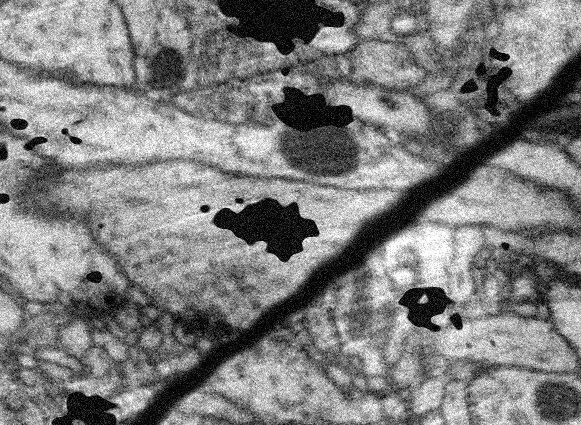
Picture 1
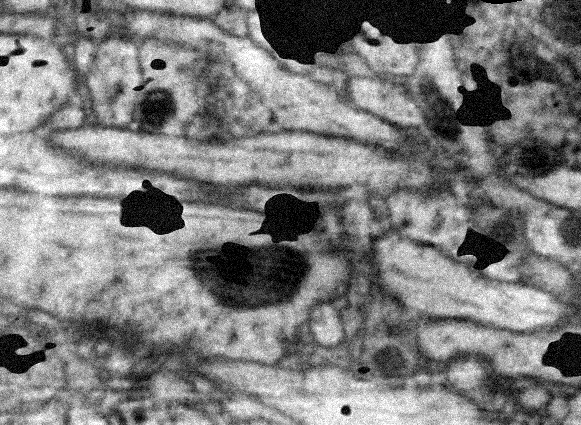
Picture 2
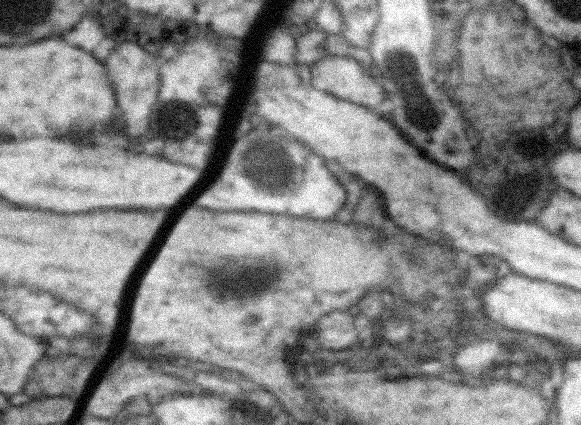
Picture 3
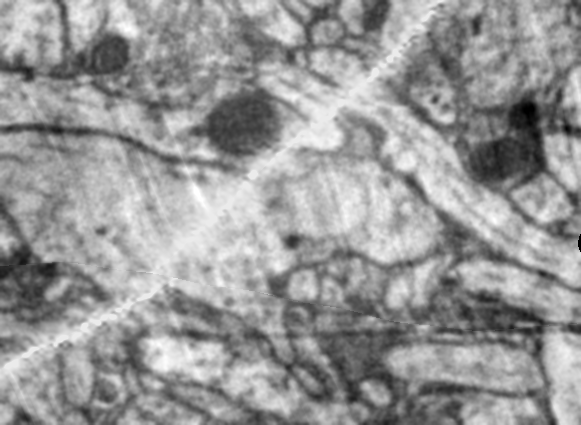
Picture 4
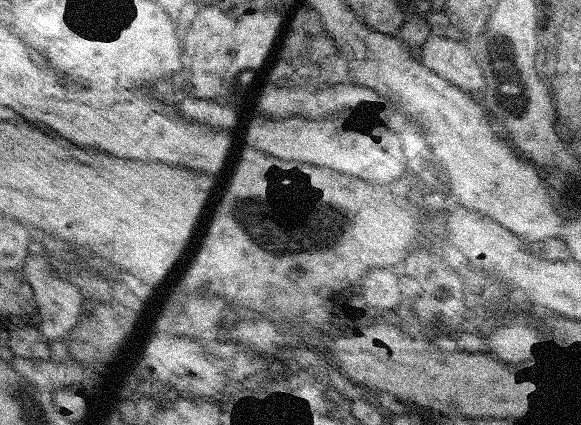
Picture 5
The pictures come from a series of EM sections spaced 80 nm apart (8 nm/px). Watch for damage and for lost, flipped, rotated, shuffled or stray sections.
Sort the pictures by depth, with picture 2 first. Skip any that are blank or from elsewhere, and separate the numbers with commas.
2, 5, 3, 4, 1

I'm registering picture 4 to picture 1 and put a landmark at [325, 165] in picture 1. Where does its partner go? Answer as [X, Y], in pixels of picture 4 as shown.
[243, 144]

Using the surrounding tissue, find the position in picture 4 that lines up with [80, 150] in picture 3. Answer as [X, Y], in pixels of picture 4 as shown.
[16, 77]

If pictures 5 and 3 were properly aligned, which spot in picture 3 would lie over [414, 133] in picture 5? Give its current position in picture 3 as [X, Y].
[331, 162]

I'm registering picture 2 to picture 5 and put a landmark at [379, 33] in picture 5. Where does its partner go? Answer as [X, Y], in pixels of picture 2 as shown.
[302, 77]

